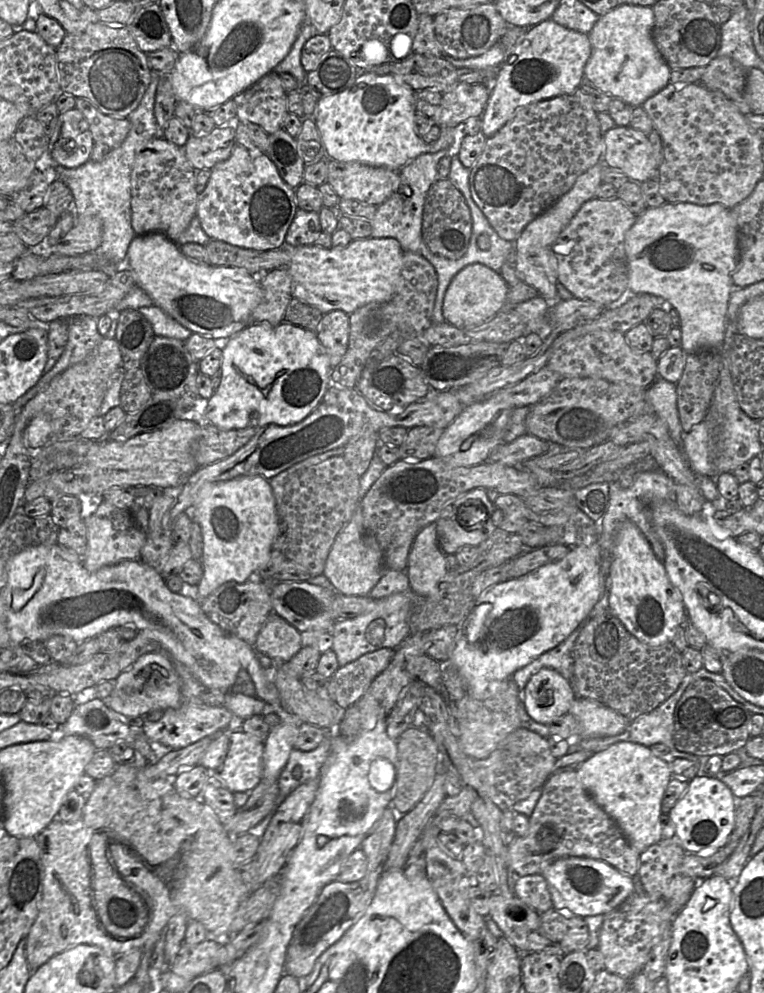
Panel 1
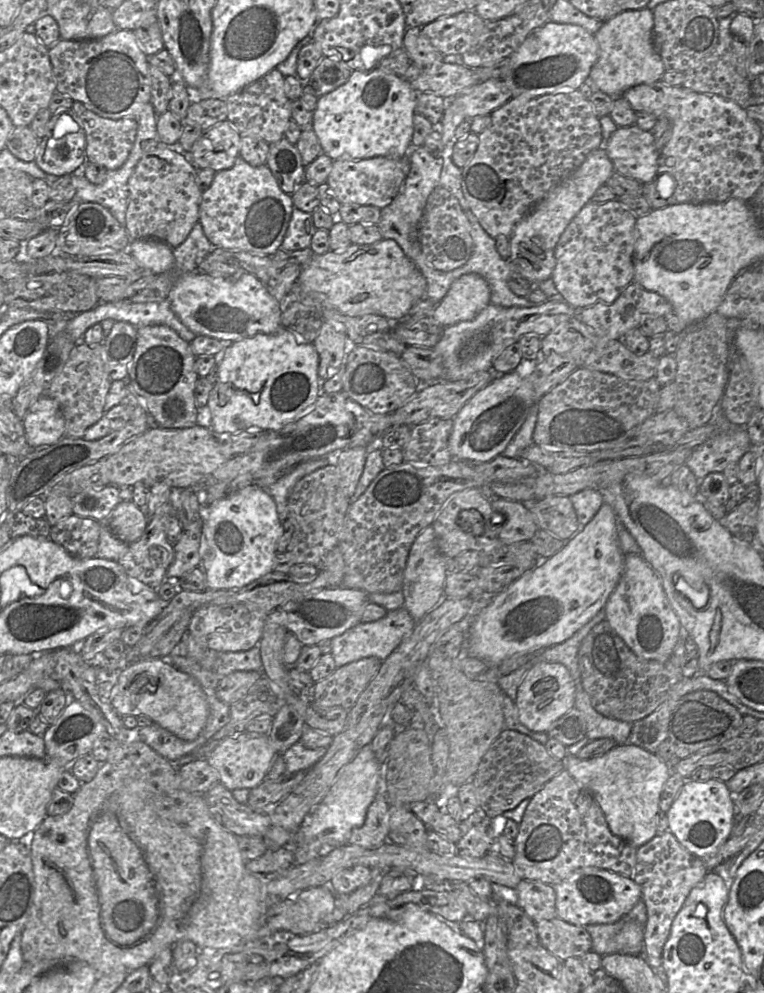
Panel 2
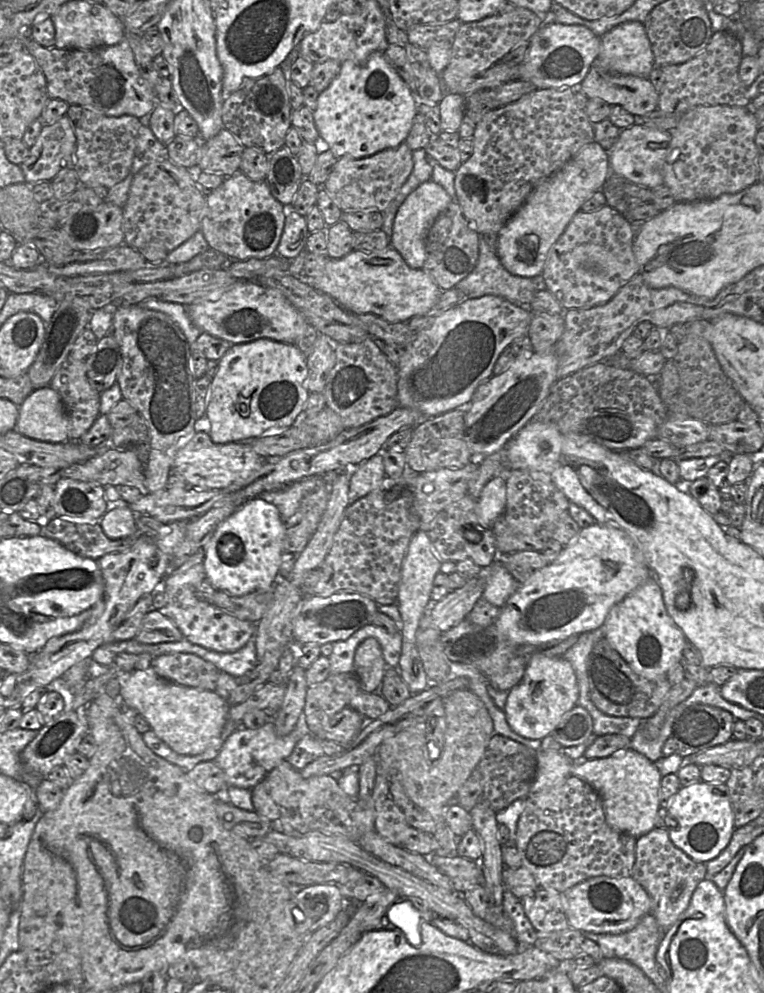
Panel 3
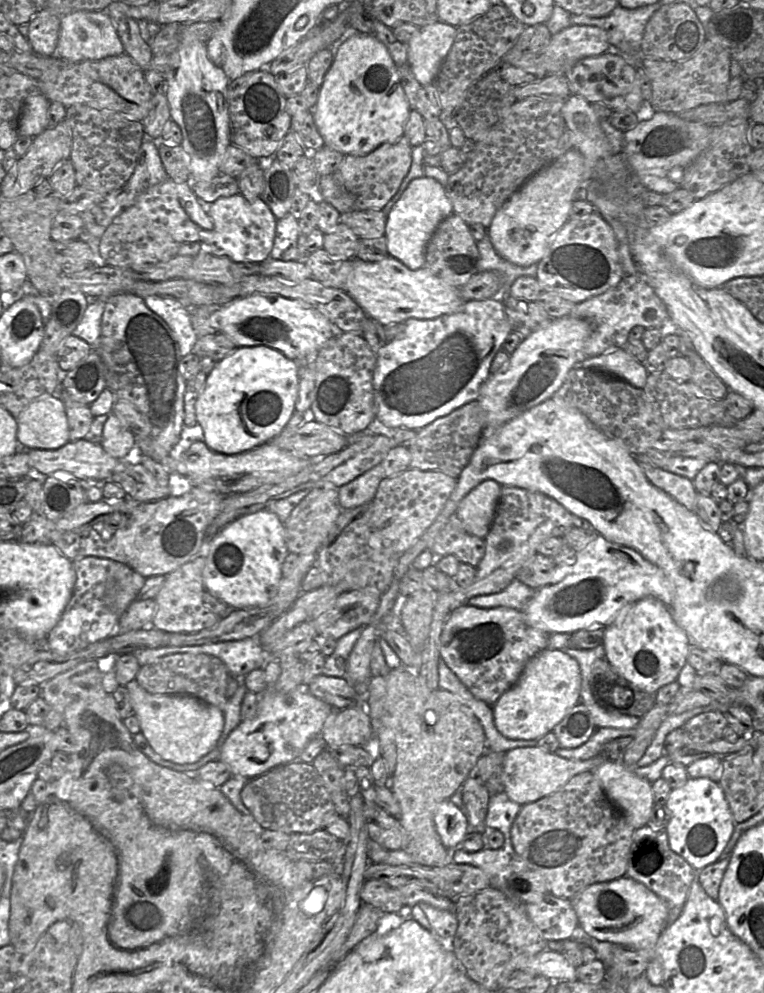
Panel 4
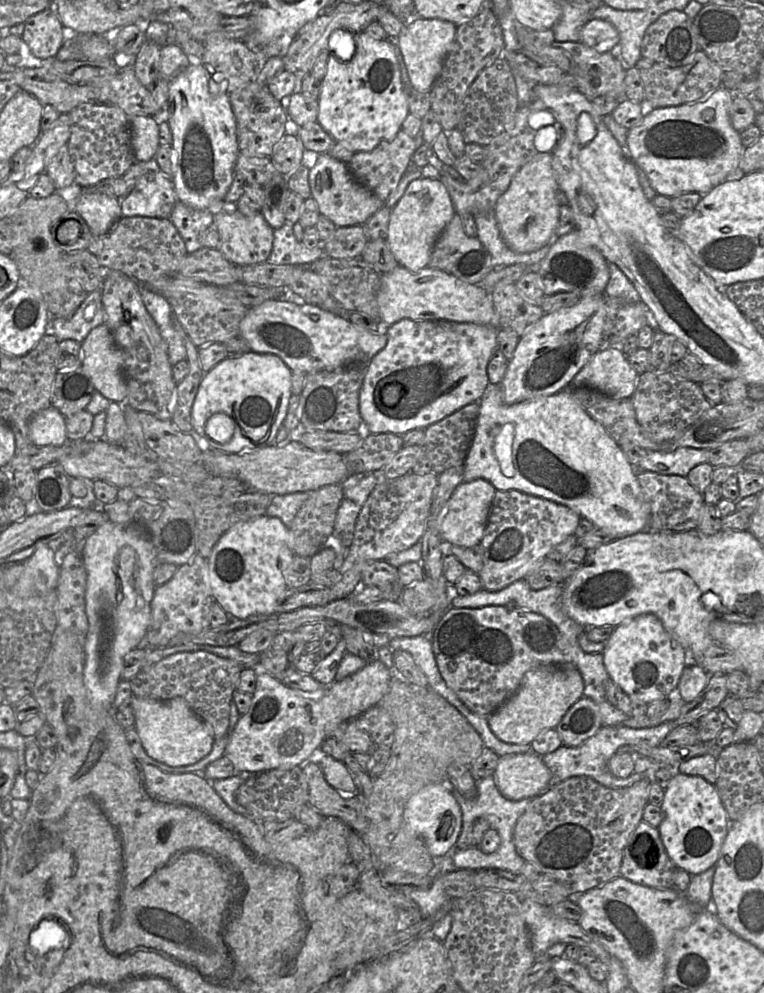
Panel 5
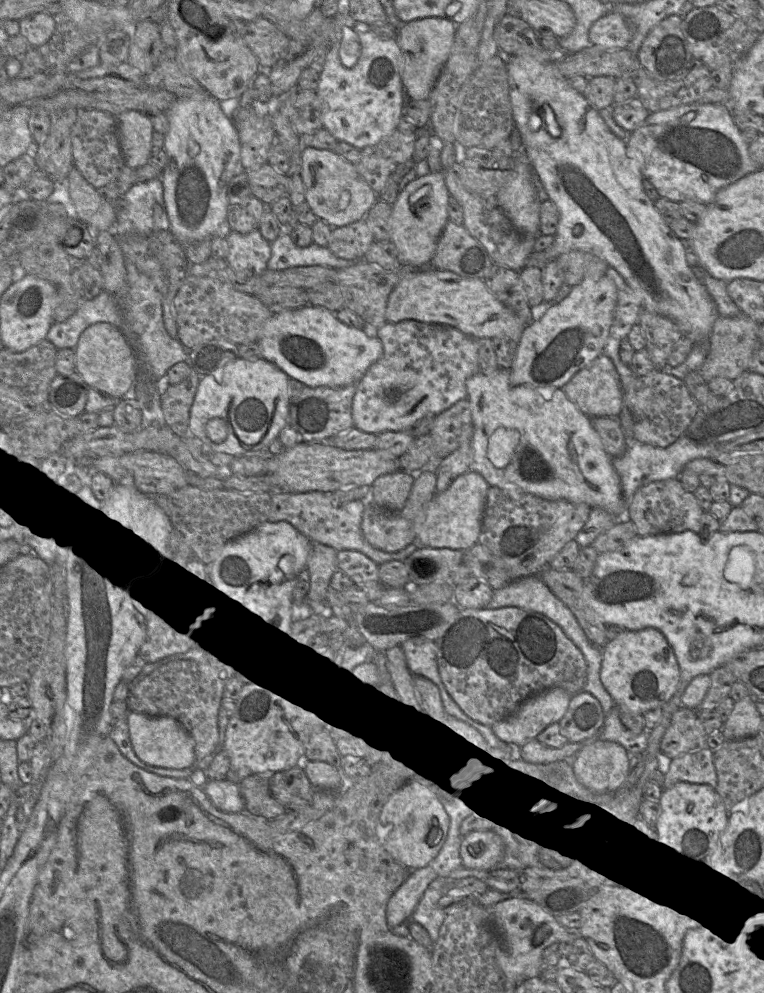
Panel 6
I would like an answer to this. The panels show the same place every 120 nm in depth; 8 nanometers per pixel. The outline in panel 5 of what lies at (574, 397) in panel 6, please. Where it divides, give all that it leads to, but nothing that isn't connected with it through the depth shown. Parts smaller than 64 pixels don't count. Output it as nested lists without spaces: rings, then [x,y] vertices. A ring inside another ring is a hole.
[[[620,348],[598,350],[575,375],[571,386],[586,386],[614,399],[631,398],[639,374]]]

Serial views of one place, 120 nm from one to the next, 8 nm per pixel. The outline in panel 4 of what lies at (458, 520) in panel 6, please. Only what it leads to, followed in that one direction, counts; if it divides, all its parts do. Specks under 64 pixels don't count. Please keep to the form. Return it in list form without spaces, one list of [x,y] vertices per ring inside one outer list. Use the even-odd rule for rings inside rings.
[[[485,480],[460,501],[455,514],[469,534],[480,538],[487,536],[501,490],[502,486],[498,482]]]

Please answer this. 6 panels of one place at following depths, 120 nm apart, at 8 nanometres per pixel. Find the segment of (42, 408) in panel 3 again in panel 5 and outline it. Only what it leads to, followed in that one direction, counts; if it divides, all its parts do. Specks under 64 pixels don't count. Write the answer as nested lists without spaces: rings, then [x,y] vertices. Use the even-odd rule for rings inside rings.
[[[53,406],[40,411],[30,421],[29,437],[38,447],[62,446],[68,441],[66,418]]]

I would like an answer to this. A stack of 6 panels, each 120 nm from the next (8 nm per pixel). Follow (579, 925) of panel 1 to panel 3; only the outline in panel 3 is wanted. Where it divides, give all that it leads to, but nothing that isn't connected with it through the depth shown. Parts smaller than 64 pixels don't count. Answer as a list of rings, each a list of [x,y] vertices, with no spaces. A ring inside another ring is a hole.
[[[574,928],[549,933],[537,932],[534,947],[550,953],[561,962],[571,963],[571,960],[581,953],[590,955],[596,962],[603,958],[597,943]]]

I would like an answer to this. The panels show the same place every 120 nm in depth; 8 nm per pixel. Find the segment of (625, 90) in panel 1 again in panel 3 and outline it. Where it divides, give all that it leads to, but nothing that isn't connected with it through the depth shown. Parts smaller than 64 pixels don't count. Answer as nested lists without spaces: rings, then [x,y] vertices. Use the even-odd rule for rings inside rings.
[[[622,23],[600,37],[600,53],[594,65],[607,72],[647,78],[655,67],[644,23]]]

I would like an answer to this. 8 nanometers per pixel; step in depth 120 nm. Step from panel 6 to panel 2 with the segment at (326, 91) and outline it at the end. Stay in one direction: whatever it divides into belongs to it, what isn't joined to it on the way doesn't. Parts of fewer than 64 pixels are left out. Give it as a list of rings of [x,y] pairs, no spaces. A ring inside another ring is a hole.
[[[379,68],[370,72],[353,70],[346,83],[318,98],[313,111],[313,131],[322,153],[333,161],[408,156],[412,148],[417,94],[403,77],[396,74]]]

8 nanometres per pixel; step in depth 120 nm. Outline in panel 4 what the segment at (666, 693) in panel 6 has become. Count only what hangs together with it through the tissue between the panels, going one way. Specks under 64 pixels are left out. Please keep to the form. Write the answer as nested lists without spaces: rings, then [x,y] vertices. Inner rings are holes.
[[[646,597],[627,606],[612,624],[605,627],[603,646],[605,658],[619,675],[642,691],[656,693],[662,686],[675,681],[687,663],[690,638],[674,621],[668,606],[655,597]]]

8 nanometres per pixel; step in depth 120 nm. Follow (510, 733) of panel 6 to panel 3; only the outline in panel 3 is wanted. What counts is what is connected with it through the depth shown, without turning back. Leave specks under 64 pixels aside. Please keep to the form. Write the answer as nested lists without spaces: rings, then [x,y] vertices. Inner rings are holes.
[[[535,654],[529,658],[522,679],[508,692],[504,708],[506,720],[516,734],[541,740],[577,705],[578,697],[578,682],[571,663],[563,657]]]

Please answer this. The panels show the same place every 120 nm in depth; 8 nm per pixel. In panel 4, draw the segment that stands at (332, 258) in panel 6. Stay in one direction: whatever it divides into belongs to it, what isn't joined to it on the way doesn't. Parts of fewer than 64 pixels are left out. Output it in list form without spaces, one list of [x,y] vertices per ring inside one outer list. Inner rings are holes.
[[[291,214],[277,220],[270,258],[281,261],[299,261],[297,241],[300,233],[298,220]]]

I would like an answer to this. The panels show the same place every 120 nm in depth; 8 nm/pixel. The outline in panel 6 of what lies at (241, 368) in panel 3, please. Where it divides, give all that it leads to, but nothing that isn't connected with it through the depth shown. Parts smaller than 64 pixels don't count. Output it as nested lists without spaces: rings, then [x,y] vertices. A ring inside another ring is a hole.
[[[237,357],[227,362],[221,368],[216,369],[214,372],[204,375],[200,378],[198,386],[195,391],[194,399],[189,410],[188,426],[190,432],[197,437],[201,442],[208,445],[213,451],[231,455],[242,455],[248,451],[259,450],[268,445],[272,440],[278,437],[282,428],[288,424],[288,412],[290,399],[288,396],[288,381],[290,377],[277,367],[272,362],[263,358],[257,360],[248,360],[242,357]]]

